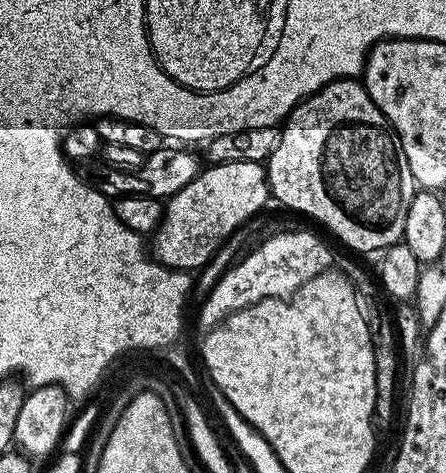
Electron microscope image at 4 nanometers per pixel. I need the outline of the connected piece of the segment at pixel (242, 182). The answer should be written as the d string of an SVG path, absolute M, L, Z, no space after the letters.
M232 161L203 166L184 189L165 200L162 222L152 236L152 254L166 267L194 273L217 253L218 246L241 223L248 222L271 199L263 164Z

